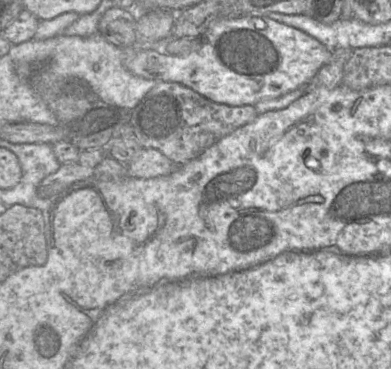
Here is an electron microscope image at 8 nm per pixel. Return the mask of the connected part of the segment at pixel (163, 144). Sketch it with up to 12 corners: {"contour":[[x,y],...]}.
{"contour":[[158,81],[130,109],[142,148],[177,165],[252,122],[252,105]]}

